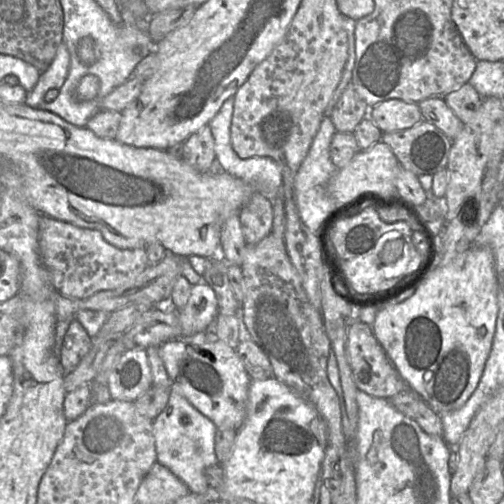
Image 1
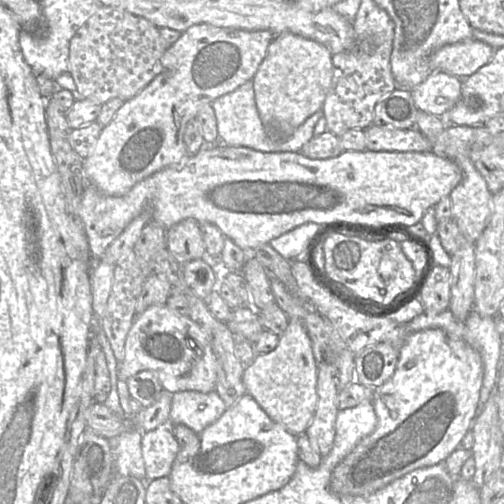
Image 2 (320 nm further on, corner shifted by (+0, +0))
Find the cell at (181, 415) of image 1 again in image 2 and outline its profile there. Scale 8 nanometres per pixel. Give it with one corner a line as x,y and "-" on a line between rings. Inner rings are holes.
216,390
208,393
180,391
172,395
169,422
173,426
184,424
199,434
217,421
226,409

